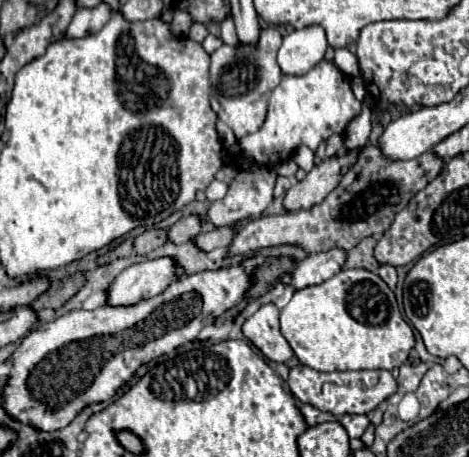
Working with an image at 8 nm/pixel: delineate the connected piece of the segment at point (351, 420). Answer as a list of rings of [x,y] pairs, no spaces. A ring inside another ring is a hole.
[[[341,415],[339,423],[347,429],[349,437],[361,437],[369,425],[367,415]]]

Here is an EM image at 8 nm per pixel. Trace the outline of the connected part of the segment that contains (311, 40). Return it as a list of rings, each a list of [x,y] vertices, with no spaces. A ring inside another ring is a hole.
[[[319,25],[295,29],[283,37],[283,45],[277,53],[277,63],[287,75],[303,75],[313,69],[325,55],[327,37]]]

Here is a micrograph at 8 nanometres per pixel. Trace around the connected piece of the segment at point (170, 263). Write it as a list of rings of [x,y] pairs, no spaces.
[[[157,257],[149,261],[135,263],[127,267],[119,277],[115,277],[109,287],[109,305],[135,305],[143,299],[155,297],[165,291],[177,271],[177,263],[173,257]]]

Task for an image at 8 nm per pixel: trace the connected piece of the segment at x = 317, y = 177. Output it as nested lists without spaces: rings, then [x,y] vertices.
[[[349,149],[343,155],[323,159],[307,173],[303,181],[297,181],[287,191],[283,207],[287,211],[299,211],[321,203],[339,185],[339,181],[343,179],[347,169],[355,163],[355,157],[359,157],[359,153],[361,149]]]

